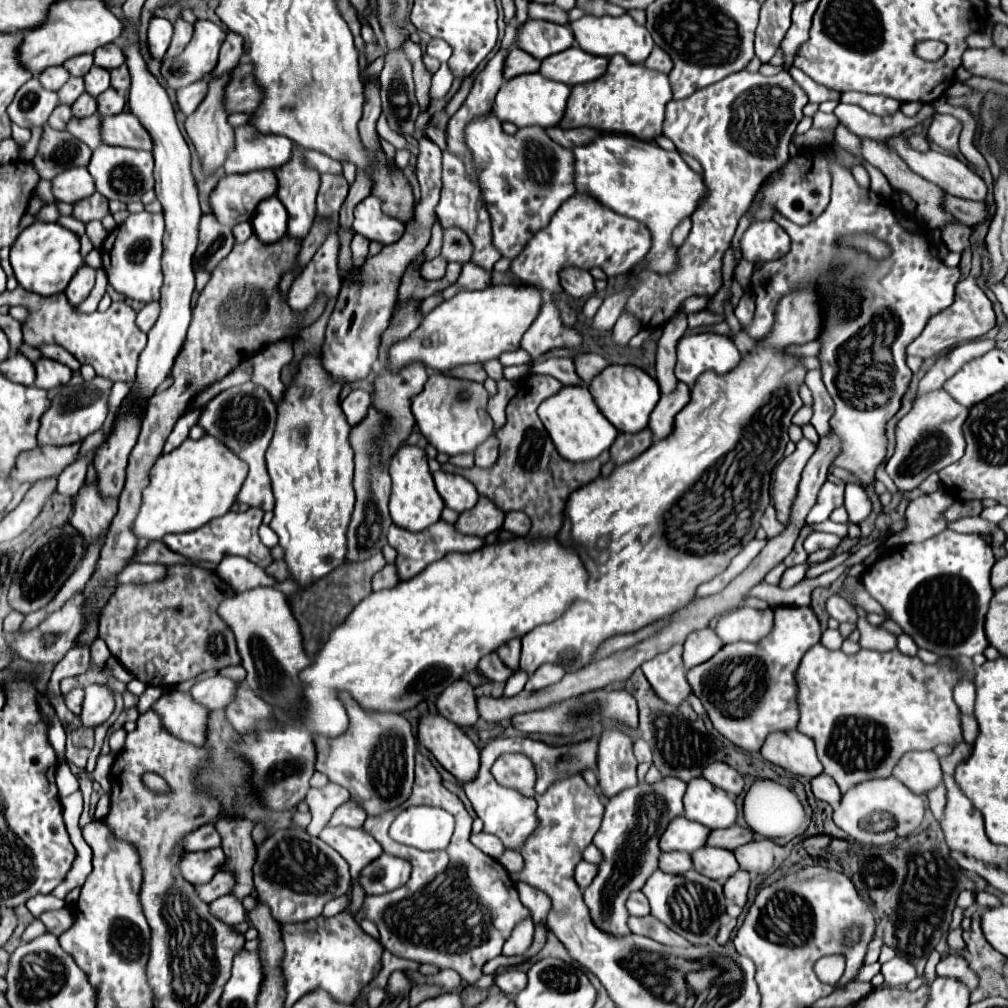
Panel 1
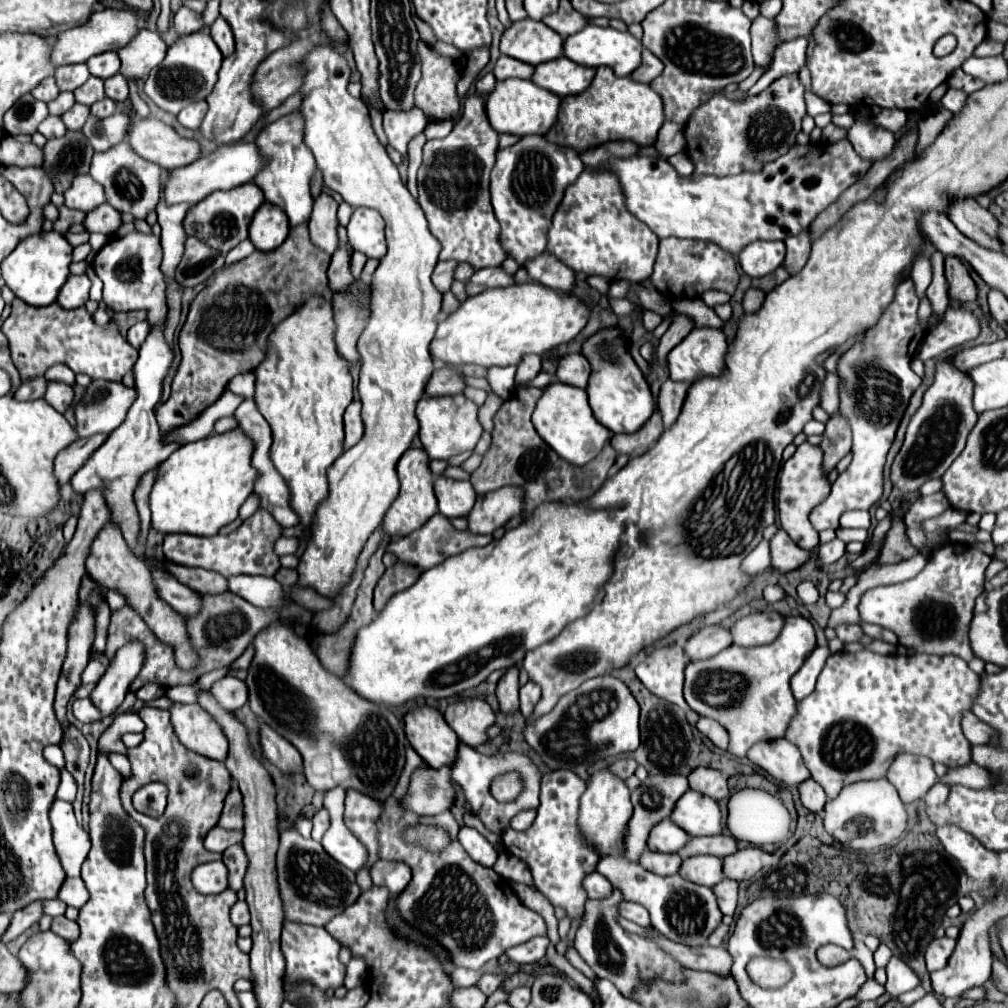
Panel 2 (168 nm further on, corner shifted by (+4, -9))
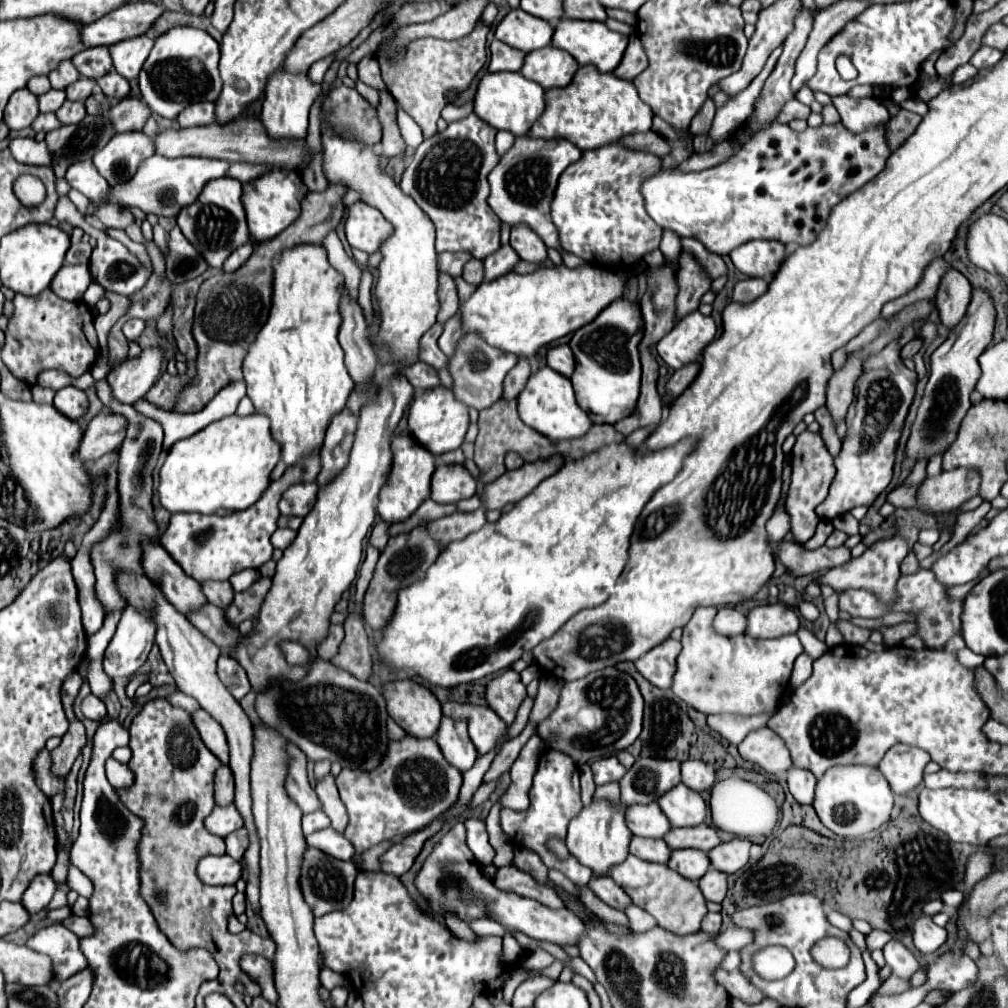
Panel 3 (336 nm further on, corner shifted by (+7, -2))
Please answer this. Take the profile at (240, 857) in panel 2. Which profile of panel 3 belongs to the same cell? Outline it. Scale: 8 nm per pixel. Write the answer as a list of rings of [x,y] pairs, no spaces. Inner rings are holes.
[[[241,827],[241,829],[237,829],[235,833],[231,833],[225,839],[225,843],[227,843],[227,855],[231,855],[235,861],[241,861],[245,849],[249,847],[249,837],[247,835],[249,835],[247,827]]]

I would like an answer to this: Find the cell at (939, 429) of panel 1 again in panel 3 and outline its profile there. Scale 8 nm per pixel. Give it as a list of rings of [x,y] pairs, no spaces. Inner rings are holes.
[[[975,289],[971,291],[971,303],[963,317],[963,321],[949,333],[947,341],[933,353],[931,357],[931,375],[925,387],[923,401],[919,405],[915,423],[911,427],[911,437],[907,441],[905,455],[917,459],[931,459],[935,453],[949,449],[955,441],[959,425],[965,413],[971,407],[969,395],[979,381],[979,355],[991,345],[993,341],[993,327],[995,327],[995,303],[989,291]]]

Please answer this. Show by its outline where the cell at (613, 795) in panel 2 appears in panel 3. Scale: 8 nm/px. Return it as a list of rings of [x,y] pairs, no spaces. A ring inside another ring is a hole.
[[[591,801],[591,805],[585,807],[579,813],[579,817],[575,817],[575,821],[571,821],[567,831],[567,849],[581,865],[593,871],[593,877],[601,877],[601,875],[609,875],[611,867],[627,859],[629,839],[631,839],[631,831],[625,825],[623,807],[611,805],[607,801]]]

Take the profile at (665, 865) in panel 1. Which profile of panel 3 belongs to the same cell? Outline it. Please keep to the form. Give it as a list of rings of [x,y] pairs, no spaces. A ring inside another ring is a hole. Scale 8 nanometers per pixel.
[[[633,835],[631,837],[631,847],[629,851],[645,861],[653,861],[653,863],[667,863],[669,861],[669,853],[671,849],[667,847],[667,843],[663,839],[643,839]]]

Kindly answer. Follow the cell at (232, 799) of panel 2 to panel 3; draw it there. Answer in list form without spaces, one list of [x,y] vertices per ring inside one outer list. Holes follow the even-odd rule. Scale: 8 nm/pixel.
[[[221,765],[215,771],[215,803],[229,805],[233,801],[233,773],[229,765]]]

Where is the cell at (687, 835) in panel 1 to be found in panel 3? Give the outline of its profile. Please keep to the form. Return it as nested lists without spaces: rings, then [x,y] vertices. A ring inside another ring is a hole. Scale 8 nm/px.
[[[657,803],[625,807],[625,819],[631,833],[639,837],[661,839],[671,829],[667,817],[663,817],[663,811]]]

